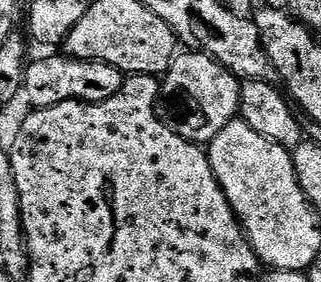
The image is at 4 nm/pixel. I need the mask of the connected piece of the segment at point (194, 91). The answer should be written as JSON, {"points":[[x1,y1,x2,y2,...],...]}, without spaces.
{"points":[[185,50,177,54,162,76,162,91,166,96,181,99,192,112,188,120,178,127,180,136,191,143,208,145,240,113,241,80,229,73,224,66,200,51]]}

